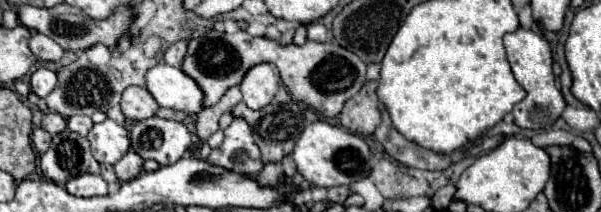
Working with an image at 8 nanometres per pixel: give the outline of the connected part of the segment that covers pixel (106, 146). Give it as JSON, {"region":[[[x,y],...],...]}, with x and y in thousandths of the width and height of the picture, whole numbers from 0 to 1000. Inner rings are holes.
{"region":[[[171,566],[168,585],[155,585],[151,623],[145,632],[151,670],[151,717],[165,774],[191,774],[205,745],[205,726],[218,698],[211,604],[198,594],[188,566]]]}

